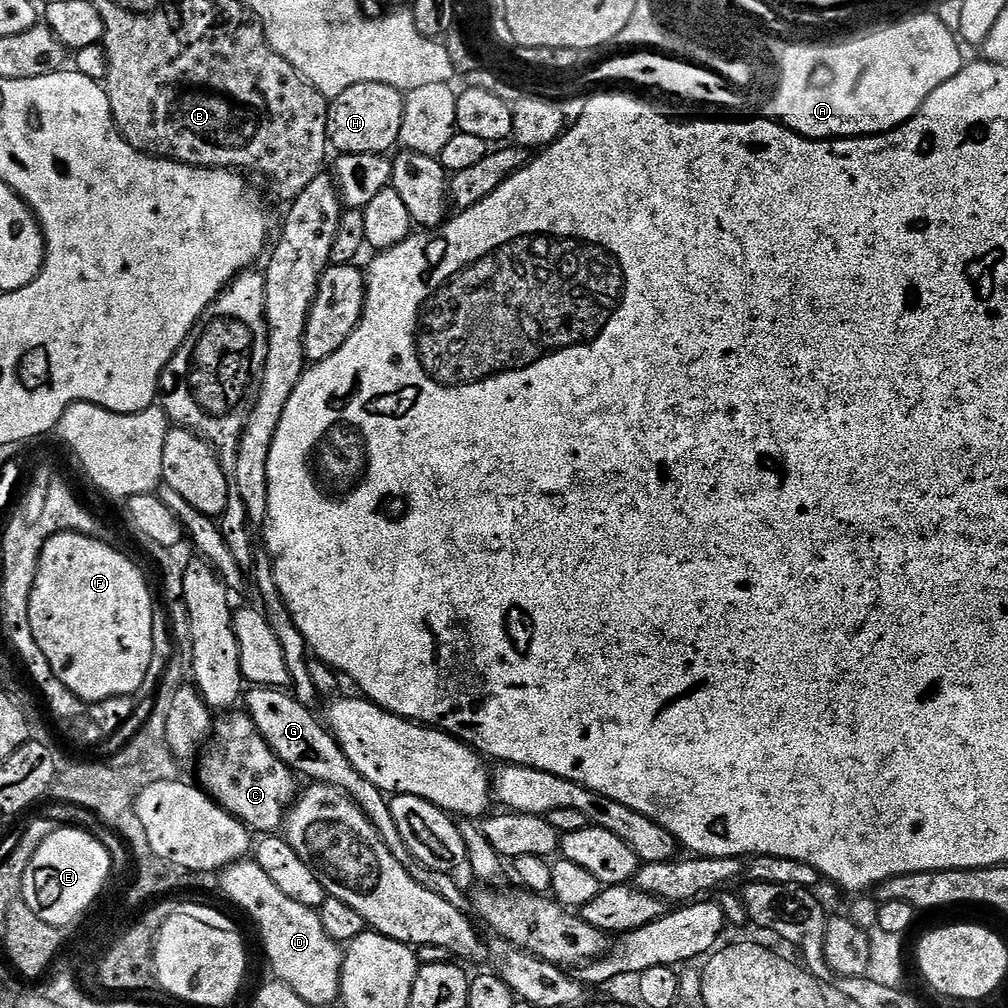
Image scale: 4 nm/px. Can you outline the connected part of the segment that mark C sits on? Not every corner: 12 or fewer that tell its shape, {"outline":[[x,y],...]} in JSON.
{"outline":[[247,711],[215,721],[205,792],[256,834],[283,829],[297,773]]}

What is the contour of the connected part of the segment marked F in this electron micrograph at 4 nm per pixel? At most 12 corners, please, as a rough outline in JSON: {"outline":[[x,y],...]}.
{"outline":[[61,530],[30,630],[66,692],[135,697],[156,648],[130,557]]}

